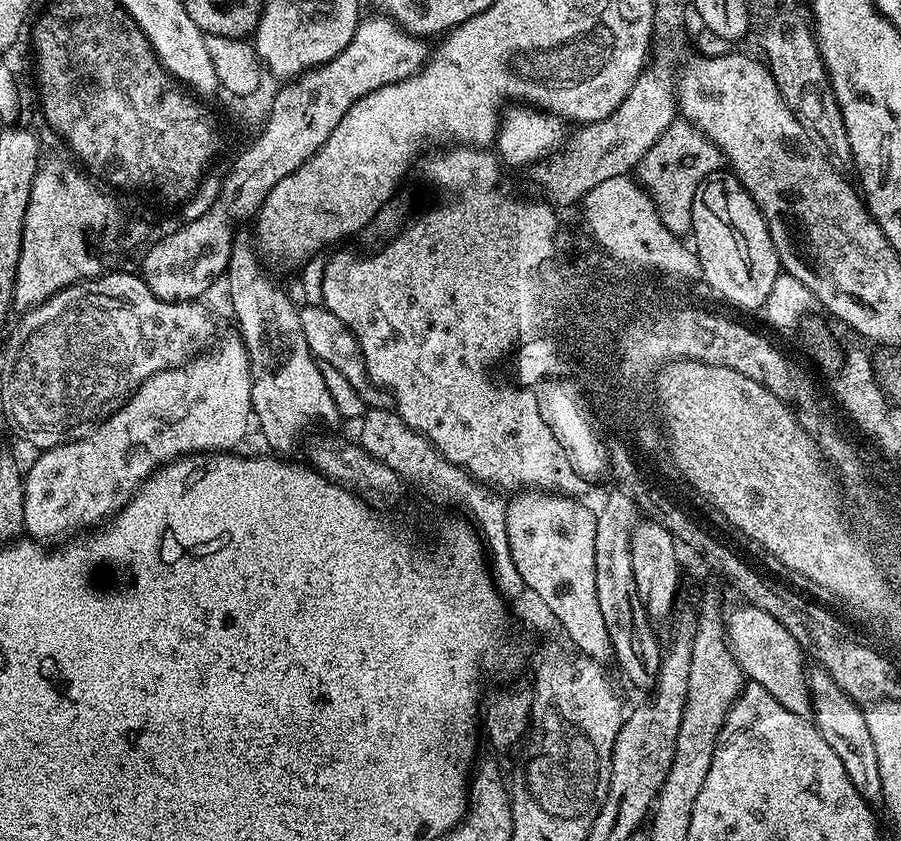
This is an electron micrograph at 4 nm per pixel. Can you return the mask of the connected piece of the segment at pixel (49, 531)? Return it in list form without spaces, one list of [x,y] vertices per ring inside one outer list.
[[[233,334],[229,340],[218,344],[201,351],[186,364],[167,368],[146,378],[142,386],[138,386],[131,396],[115,411],[103,417],[87,434],[66,444],[43,449],[37,455],[40,457],[23,473],[23,531],[37,542],[49,542],[95,529],[121,512],[132,501],[140,485],[163,464],[178,460],[181,456],[191,456],[194,452],[227,452],[235,449],[235,444],[242,443],[248,432],[248,419],[250,422],[254,416],[250,362],[239,335]]]

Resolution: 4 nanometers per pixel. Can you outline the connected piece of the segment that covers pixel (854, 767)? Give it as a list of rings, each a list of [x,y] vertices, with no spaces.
[[[813,667],[807,673],[807,680],[811,696],[810,716],[817,730],[822,738],[826,738],[830,750],[838,754],[846,774],[850,774],[850,782],[854,782],[854,790],[862,794],[867,804],[879,805],[884,799],[882,773],[878,771],[878,754],[874,751],[874,738],[870,738],[870,726],[866,726],[865,709],[850,699],[823,668]]]

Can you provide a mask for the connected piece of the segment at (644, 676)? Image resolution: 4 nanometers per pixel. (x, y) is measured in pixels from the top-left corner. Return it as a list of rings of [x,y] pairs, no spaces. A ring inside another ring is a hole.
[[[619,490],[609,491],[606,504],[596,514],[594,574],[598,590],[598,610],[602,610],[602,618],[606,621],[606,634],[610,634],[614,664],[624,671],[625,678],[634,687],[651,690],[656,686],[662,644],[656,641],[656,632],[652,629],[655,627],[638,594],[638,582],[634,582],[634,566],[630,563],[630,538],[637,523],[638,509],[635,499]]]

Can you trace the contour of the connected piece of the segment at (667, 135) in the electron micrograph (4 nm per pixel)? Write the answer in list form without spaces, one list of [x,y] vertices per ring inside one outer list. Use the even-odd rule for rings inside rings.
[[[683,118],[672,121],[671,126],[646,150],[640,164],[634,169],[635,179],[651,196],[665,229],[684,238],[692,231],[692,195],[703,180],[708,179],[722,164],[720,151],[705,138],[693,124]]]

